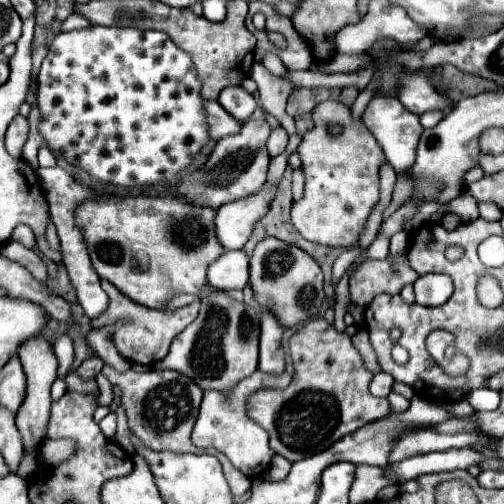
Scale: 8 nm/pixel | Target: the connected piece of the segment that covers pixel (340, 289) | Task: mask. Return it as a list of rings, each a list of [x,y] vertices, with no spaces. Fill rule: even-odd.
[[[344,274],[344,276],[338,280],[338,284],[336,284],[336,306],[334,306],[334,310],[336,310],[336,322],[334,322],[334,326],[336,326],[336,330],[340,330],[340,332],[346,330],[344,314],[346,314],[346,310],[348,310],[348,304],[350,304],[348,274]]]

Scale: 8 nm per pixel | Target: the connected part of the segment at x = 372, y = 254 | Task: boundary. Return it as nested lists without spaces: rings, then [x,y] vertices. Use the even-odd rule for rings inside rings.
[[[378,230],[376,240],[374,240],[374,242],[368,246],[368,250],[356,260],[356,264],[364,262],[364,260],[368,260],[368,258],[386,258],[386,256],[388,256],[388,244],[390,244],[390,240]]]

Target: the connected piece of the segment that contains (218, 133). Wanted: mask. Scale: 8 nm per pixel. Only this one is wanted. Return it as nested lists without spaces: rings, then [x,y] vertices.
[[[206,100],[204,108],[208,112],[208,126],[210,126],[212,140],[220,140],[224,136],[234,136],[240,132],[240,128],[242,128],[240,120],[236,120],[232,114],[228,114],[218,102]]]

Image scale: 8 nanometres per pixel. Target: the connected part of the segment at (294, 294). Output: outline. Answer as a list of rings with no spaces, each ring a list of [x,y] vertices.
[[[276,238],[262,240],[250,256],[250,286],[254,300],[270,310],[282,328],[294,328],[308,318],[320,316],[324,304],[324,278],[320,266],[300,248]]]

